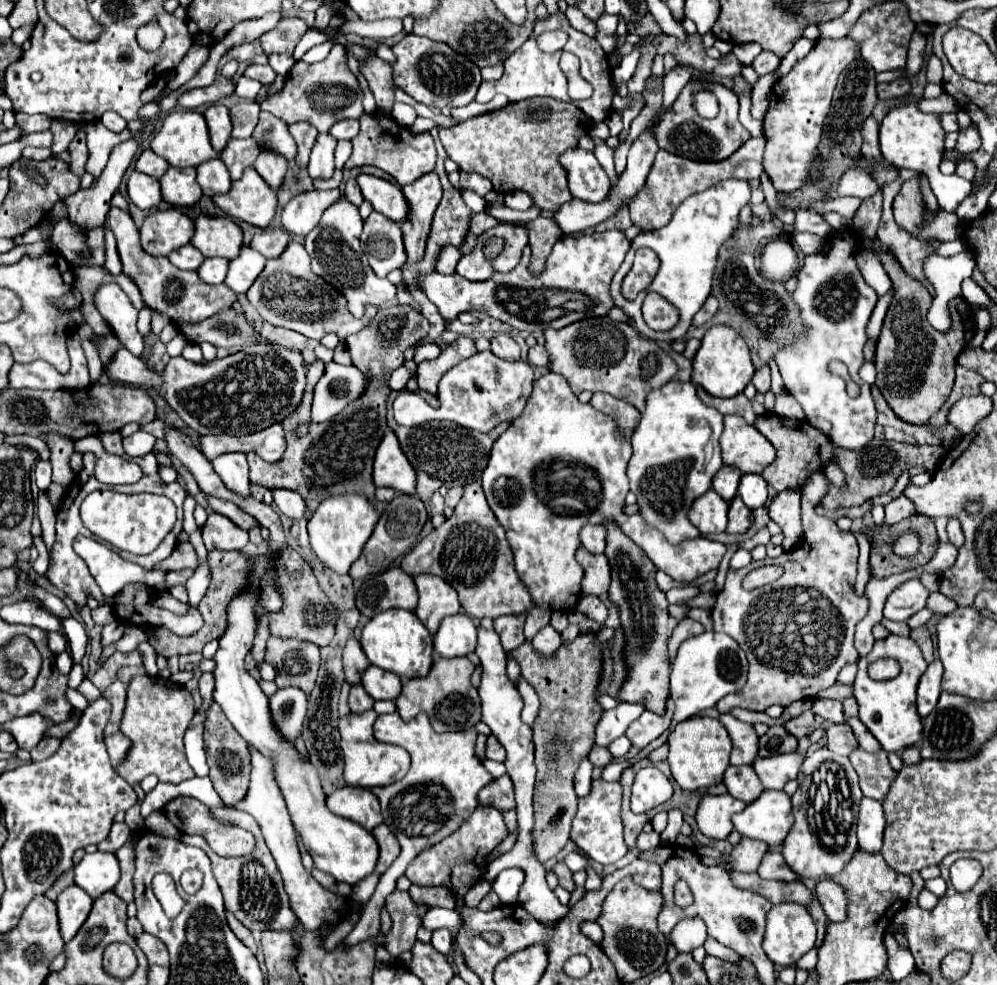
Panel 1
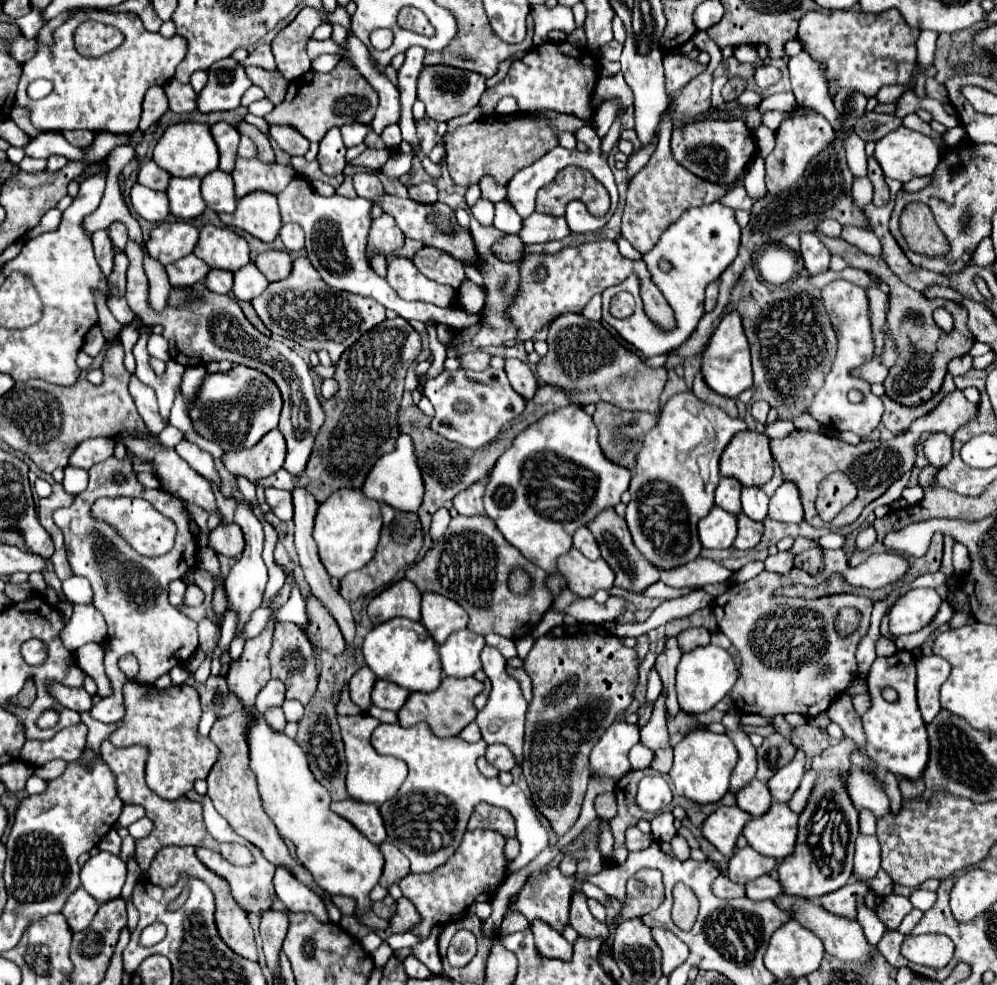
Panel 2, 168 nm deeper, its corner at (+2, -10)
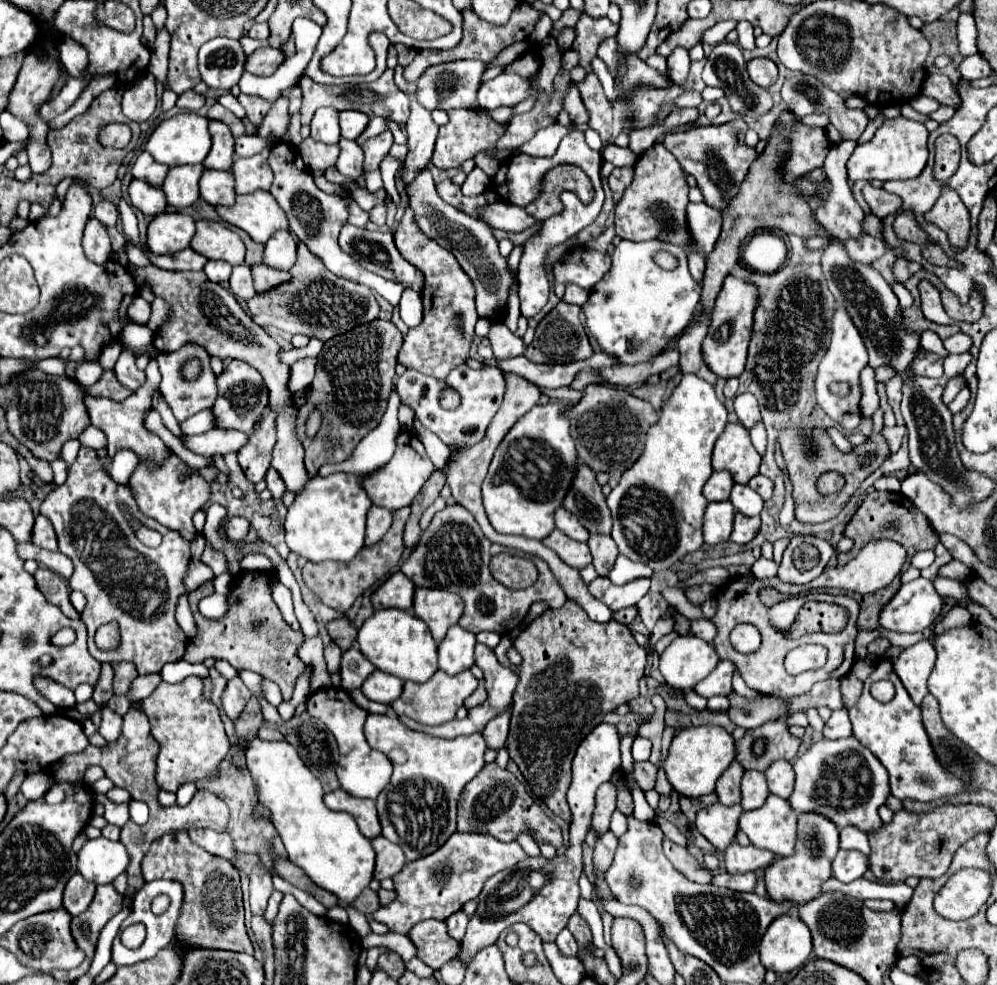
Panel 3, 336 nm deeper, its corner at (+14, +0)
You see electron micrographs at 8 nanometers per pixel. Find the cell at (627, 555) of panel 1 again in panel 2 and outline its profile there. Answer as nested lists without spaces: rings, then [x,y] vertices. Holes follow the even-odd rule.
[[[613,508],[609,512],[603,512],[601,516],[597,516],[597,520],[591,520],[587,526],[589,526],[589,530],[593,532],[593,536],[599,544],[601,558],[615,572],[615,586],[619,586],[623,590],[629,590],[629,592],[641,594],[641,592],[645,592],[645,588],[649,588],[653,582],[659,580],[659,570],[635,548],[625,520],[621,516],[617,516]]]

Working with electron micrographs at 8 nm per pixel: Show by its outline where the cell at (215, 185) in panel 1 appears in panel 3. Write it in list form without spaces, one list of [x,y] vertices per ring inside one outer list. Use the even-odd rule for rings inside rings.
[[[205,170],[199,182],[201,198],[213,206],[233,206],[235,204],[235,178],[231,172]]]

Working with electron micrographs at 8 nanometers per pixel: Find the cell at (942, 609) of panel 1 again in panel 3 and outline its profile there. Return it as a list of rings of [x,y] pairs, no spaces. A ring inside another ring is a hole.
[[[953,606],[953,608],[943,616],[943,620],[937,622],[935,634],[939,636],[939,634],[943,634],[943,632],[947,632],[947,630],[951,630],[951,628],[963,628],[963,626],[969,626],[969,624],[973,624],[973,618],[971,618],[969,610],[963,608],[963,606]]]

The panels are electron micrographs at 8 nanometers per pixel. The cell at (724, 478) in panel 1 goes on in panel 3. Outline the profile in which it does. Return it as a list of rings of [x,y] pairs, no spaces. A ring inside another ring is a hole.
[[[715,470],[715,472],[711,474],[711,478],[707,480],[705,488],[703,488],[703,496],[705,496],[707,500],[715,500],[715,502],[727,500],[729,494],[731,494],[731,488],[733,488],[733,478],[731,478],[731,474],[725,472],[725,470],[721,470],[721,472]]]

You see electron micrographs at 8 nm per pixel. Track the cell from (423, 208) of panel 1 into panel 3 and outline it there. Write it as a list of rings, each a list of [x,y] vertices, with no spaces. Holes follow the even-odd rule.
[[[411,96],[411,116],[407,120],[405,130],[409,138],[407,140],[409,154],[405,162],[403,182],[411,182],[417,176],[417,172],[429,166],[433,146],[437,140],[437,130],[439,130],[439,126],[431,118],[431,112],[425,110],[413,96]]]

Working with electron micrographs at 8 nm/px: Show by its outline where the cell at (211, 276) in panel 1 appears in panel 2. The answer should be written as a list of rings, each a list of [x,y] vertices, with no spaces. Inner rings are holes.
[[[211,270],[203,284],[211,290],[211,292],[217,292],[217,294],[229,294],[231,286],[233,286],[233,274],[229,270]]]

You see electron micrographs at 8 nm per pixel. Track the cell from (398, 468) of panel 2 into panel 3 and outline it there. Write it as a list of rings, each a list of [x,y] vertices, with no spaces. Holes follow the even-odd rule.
[[[401,432],[397,438],[397,450],[395,450],[395,456],[391,458],[391,462],[387,466],[383,466],[381,470],[369,474],[363,482],[363,486],[375,506],[381,506],[381,508],[387,508],[393,512],[403,506],[409,506],[433,472],[435,472],[435,466],[429,460],[423,444],[417,440],[417,436],[413,436],[409,432]]]

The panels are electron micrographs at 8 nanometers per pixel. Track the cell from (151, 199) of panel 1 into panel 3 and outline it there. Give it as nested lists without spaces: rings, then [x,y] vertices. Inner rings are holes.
[[[133,180],[129,186],[129,198],[131,198],[131,204],[147,216],[157,216],[167,210],[165,192],[157,186],[149,186],[147,182]]]

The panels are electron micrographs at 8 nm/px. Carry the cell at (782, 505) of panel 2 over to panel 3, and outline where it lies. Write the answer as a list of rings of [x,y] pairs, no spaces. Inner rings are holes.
[[[763,474],[753,476],[753,478],[749,480],[749,486],[751,486],[755,492],[759,492],[759,496],[761,496],[763,500],[769,500],[771,494],[773,494],[773,482],[771,482],[767,476],[763,476]]]

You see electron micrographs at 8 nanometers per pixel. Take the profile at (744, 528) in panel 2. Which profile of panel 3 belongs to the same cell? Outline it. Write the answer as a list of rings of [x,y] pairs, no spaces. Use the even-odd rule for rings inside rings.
[[[735,514],[735,526],[731,532],[731,542],[735,544],[749,544],[755,534],[759,532],[761,526],[761,518],[753,516],[753,518],[745,518],[743,514]]]

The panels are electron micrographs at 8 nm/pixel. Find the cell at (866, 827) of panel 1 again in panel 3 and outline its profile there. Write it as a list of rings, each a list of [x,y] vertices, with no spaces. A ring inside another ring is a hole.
[[[839,850],[831,864],[831,870],[833,878],[837,878],[839,882],[853,882],[865,874],[867,858],[855,850]]]

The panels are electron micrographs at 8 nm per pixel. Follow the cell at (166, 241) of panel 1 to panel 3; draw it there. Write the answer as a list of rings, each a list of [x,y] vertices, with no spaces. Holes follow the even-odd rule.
[[[163,212],[147,228],[147,246],[153,254],[175,254],[189,248],[195,220],[183,212]]]

